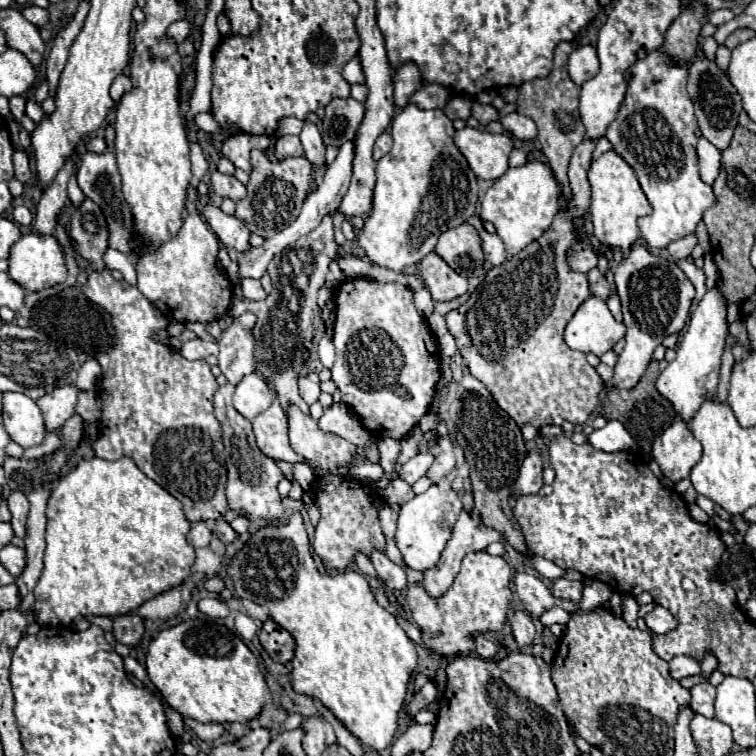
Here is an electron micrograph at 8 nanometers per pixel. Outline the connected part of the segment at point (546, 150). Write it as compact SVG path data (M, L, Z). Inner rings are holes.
M560 43L554 51L554 67L552 73L536 83L530 83L530 89L526 93L518 91L518 113L530 117L536 127L538 127L538 141L542 143L542 153L546 155L560 187L562 187L562 201L560 205L566 209L568 199L570 199L570 185L568 185L568 163L572 157L572 151L582 143L586 129L582 125L580 113L578 113L578 97L580 97L580 87L572 83L568 77L568 55L572 53L570 43Z

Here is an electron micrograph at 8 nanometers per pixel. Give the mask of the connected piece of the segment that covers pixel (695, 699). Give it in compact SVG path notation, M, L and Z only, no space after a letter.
M710 683L694 685L692 689L692 709L704 717L714 717L714 695L716 689Z

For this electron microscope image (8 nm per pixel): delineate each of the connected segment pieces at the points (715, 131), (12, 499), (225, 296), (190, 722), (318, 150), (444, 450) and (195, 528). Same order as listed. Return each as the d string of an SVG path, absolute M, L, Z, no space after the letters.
M696 53L688 67L688 95L694 103L694 113L698 119L698 127L702 135L716 145L720 151L724 151L730 145L734 127L738 125L738 115L742 111L742 99L734 85L730 83L728 75L716 65L716 61L710 61L704 53Z
M14 491L8 497L8 509L12 513L12 521L10 523L12 523L12 529L14 529L16 537L20 537L20 539L24 537L24 531L26 531L24 523L26 523L26 517L28 517L28 507L30 507L30 503L28 503L24 493Z
M198 143L190 145L190 153L192 153L192 173L194 173L186 201L186 209L190 213L184 219L184 225L174 239L160 245L154 253L144 255L136 263L136 273L138 273L138 289L142 291L142 295L148 297L150 303L158 311L162 311L170 321L180 321L180 323L198 321L208 325L226 315L232 299L232 283L216 267L216 253L220 243L216 235L208 229L206 221L196 211L196 185L208 173L208 161Z
M184 719L184 723L202 739L202 741L214 741L218 739L222 733L224 733L224 727L222 725L202 725L202 723L196 723L194 719Z
M306 123L302 133L300 133L300 141L302 141L302 147L304 147L304 157L314 165L314 167L322 167L326 165L326 159L324 159L324 153L326 153L326 147L324 147L324 141L320 137L320 131L314 123Z
M438 437L434 443L430 443L428 451L436 457L434 465L426 473L434 483L438 483L442 477L446 477L452 467L454 467L454 451L452 451L452 441L448 437Z
M204 521L192 525L192 529L190 529L190 533L188 533L188 543L190 543L192 547L196 547L196 549L198 549L198 547L206 547L206 545L210 543L210 539L212 539L212 531L206 527Z

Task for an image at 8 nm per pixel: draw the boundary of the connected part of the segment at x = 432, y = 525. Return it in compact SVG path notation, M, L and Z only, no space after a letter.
M432 485L422 495L416 495L408 503L402 505L400 517L398 517L398 531L396 531L396 547L404 555L404 561L408 567L416 571L426 571L434 567L440 559L440 553L444 551L452 527L456 523L458 513L462 511L462 503L454 489L440 489L438 485Z

